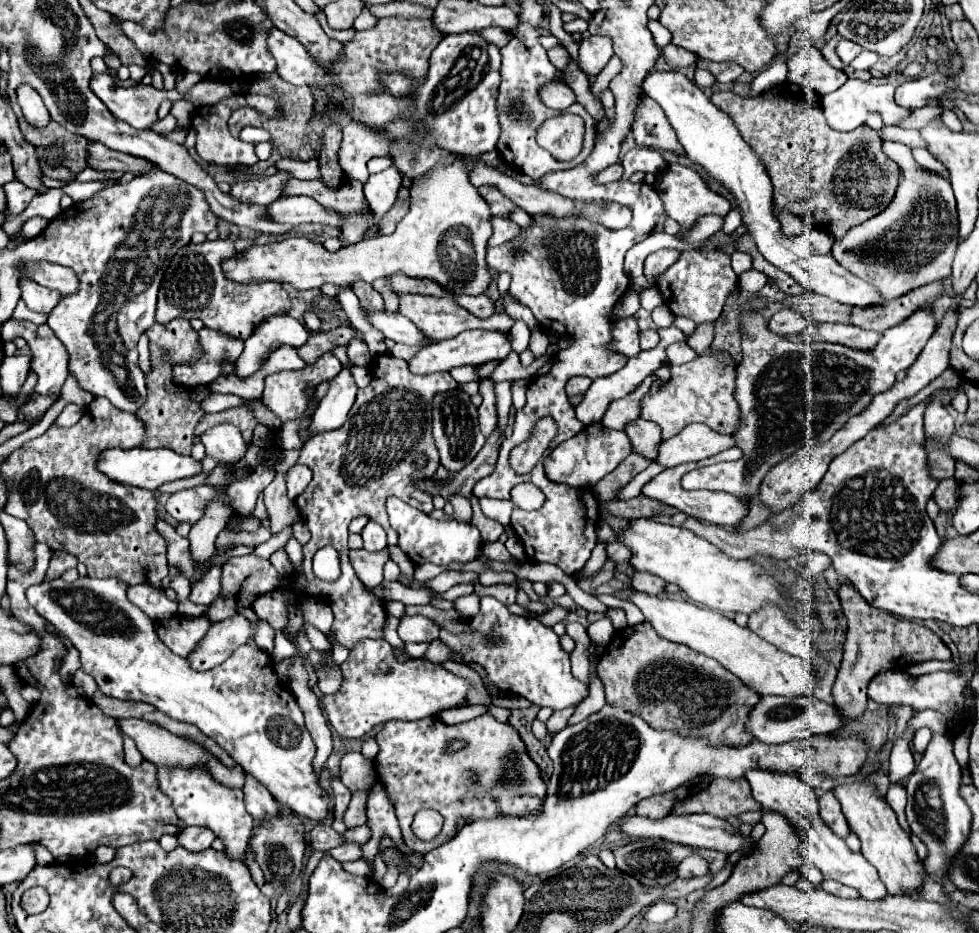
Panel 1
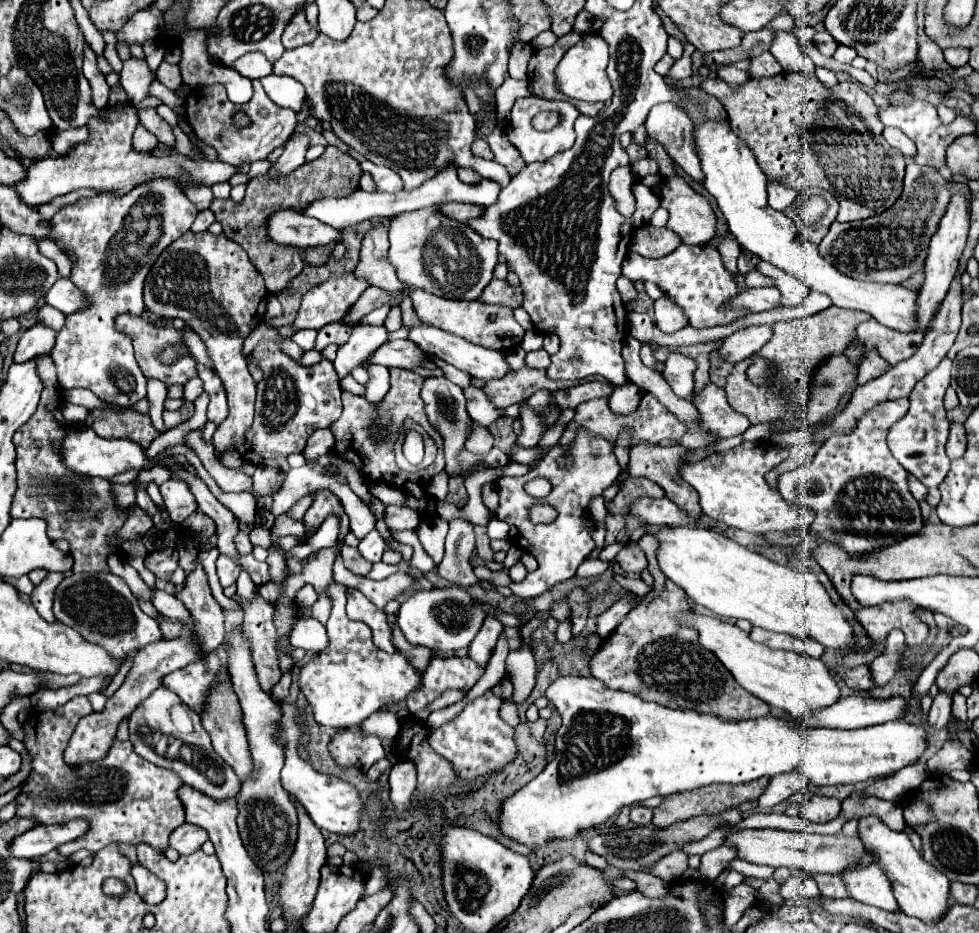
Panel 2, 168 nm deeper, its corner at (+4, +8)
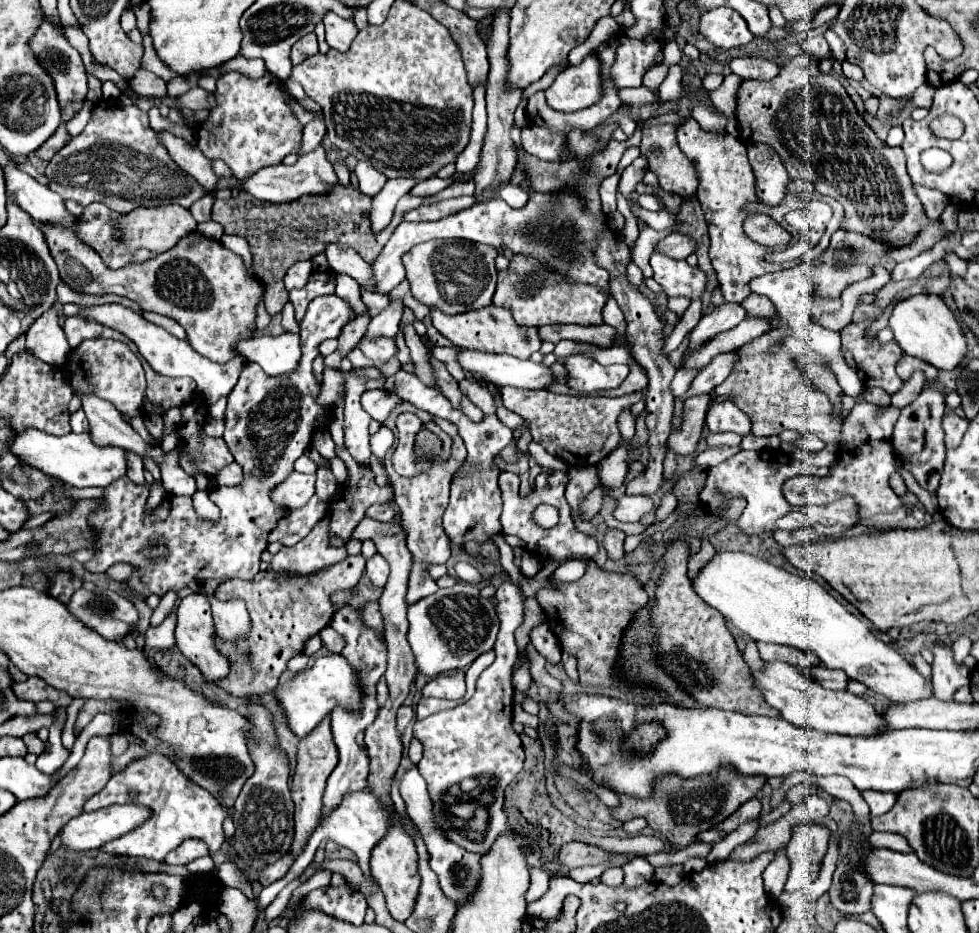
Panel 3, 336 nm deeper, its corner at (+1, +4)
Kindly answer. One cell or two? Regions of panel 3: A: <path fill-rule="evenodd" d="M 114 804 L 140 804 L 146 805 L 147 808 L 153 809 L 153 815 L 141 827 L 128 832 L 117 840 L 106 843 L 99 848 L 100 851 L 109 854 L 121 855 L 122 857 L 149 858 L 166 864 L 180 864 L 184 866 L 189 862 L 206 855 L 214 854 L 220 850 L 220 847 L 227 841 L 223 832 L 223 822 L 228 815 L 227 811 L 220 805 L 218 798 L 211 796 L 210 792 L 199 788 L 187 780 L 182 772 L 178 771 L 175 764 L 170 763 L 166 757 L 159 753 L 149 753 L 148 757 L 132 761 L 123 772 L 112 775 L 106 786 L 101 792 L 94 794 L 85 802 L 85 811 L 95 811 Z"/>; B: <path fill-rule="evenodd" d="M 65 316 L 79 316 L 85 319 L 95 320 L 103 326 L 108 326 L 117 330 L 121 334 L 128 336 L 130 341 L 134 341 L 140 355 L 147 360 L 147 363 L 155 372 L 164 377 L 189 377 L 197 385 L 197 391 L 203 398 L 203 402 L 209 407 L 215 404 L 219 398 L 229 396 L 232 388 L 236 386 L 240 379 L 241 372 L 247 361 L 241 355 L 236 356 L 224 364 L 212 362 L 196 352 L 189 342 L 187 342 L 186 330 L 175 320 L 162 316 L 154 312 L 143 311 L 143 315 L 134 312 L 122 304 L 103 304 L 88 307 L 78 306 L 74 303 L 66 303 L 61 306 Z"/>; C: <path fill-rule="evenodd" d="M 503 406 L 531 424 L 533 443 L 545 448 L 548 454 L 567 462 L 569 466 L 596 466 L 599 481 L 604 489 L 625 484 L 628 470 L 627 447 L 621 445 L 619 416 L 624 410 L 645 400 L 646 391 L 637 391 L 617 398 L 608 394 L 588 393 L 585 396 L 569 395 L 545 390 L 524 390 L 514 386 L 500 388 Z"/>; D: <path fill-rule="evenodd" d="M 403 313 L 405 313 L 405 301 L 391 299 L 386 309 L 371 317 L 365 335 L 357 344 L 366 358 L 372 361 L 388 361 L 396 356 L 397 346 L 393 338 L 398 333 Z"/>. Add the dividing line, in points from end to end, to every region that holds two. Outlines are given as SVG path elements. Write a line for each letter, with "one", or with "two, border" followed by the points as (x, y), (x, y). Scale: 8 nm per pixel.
A: two, border (208, 854), (205, 844), (200, 839), (188, 838), (170, 851), (163, 861)
B: two, border (141, 315), (149, 321), (161, 325), (180, 339), (186, 339)
C: two, border (621, 446), (614, 449), (597, 466)
D: two, border (365, 335), (375, 336), (384, 334), (392, 338)

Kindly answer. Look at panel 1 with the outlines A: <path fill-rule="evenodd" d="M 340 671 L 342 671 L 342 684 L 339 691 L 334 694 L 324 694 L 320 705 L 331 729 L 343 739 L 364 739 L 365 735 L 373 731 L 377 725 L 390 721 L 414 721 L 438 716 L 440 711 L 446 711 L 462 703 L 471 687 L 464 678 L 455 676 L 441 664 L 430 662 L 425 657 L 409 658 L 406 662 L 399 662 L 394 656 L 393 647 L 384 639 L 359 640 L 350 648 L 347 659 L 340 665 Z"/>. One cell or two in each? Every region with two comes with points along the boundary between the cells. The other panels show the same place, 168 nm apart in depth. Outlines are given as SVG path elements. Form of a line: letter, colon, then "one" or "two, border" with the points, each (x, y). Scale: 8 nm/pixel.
A: one

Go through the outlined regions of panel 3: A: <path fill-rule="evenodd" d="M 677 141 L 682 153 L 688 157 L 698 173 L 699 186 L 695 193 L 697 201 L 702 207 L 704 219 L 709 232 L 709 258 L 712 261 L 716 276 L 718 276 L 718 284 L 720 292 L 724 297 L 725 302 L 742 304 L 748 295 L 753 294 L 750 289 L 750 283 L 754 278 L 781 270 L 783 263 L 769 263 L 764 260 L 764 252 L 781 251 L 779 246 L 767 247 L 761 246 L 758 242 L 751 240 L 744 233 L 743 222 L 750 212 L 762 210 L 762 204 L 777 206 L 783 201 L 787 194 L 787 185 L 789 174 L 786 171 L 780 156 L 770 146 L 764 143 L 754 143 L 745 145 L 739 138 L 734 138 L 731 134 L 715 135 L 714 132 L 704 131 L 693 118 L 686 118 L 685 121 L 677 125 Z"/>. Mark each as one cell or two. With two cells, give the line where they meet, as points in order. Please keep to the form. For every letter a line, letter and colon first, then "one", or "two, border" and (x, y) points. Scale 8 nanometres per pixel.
A: two, border (746, 145), (747, 159), (755, 178), (756, 195), (761, 201)

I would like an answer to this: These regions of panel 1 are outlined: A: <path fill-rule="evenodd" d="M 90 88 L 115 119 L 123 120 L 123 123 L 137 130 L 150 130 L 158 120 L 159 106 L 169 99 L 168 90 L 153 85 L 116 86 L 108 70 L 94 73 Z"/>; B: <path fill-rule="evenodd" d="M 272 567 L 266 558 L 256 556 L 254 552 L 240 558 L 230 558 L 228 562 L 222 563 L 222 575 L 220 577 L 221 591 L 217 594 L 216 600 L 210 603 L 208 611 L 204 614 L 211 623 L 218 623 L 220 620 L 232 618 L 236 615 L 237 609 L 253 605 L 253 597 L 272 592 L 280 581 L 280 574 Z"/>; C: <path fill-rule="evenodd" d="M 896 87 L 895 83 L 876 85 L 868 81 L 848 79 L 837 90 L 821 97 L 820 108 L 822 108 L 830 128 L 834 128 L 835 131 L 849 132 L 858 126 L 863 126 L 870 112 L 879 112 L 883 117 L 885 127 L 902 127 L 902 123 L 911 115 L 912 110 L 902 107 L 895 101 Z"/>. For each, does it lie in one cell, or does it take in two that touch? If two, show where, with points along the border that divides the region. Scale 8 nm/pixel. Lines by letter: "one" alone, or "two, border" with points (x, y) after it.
A: one
B: one
C: one

